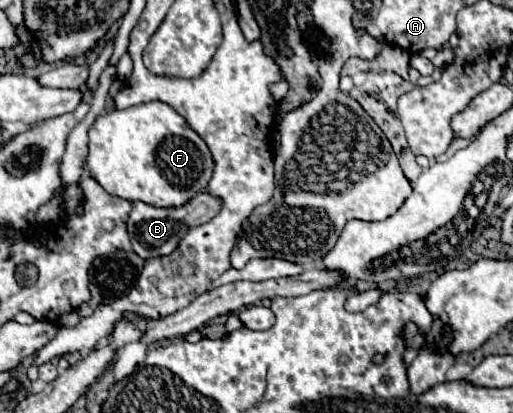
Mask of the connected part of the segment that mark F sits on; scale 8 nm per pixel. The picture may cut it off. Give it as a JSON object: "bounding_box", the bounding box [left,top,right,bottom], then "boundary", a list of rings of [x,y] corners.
{"bounding_box":[85,102,213,206],"boundary":[[[147,102],[127,110],[111,110],[103,116],[97,116],[89,130],[89,152],[85,158],[85,166],[91,176],[101,184],[105,192],[125,200],[141,200],[153,206],[181,206],[185,200],[199,194],[211,174],[213,174],[213,158],[207,156],[207,144],[189,128],[183,116],[179,116],[165,102]]]}

